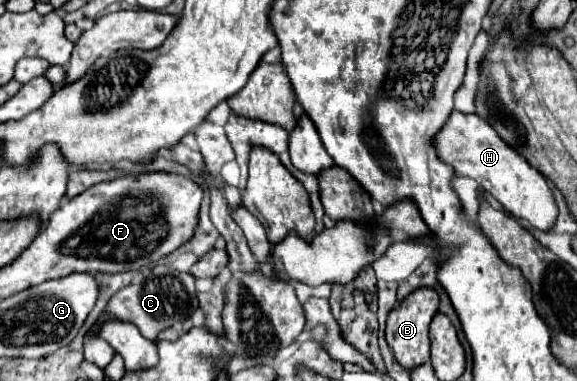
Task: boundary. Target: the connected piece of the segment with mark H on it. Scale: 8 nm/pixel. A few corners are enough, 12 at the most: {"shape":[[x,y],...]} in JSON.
{"shape":[[452,110],[432,146],[514,218],[554,226],[546,178],[478,114]]}

